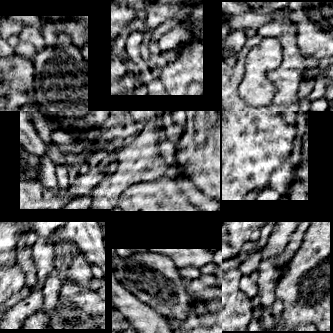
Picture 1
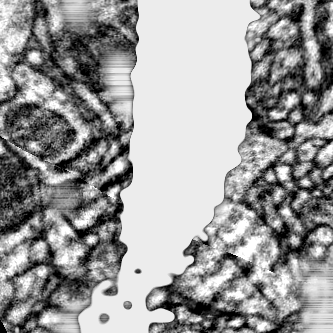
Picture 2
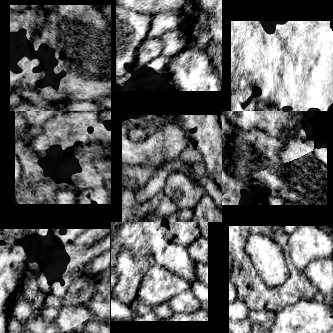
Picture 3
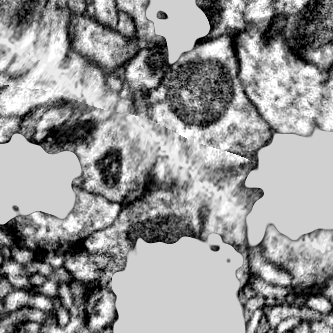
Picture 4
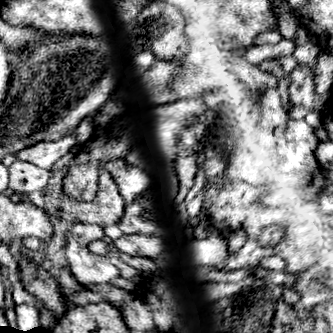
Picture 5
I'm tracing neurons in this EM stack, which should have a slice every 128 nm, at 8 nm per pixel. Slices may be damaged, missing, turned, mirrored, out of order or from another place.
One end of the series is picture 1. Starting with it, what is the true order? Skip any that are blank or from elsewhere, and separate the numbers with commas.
1, 5, 3, 2, 4

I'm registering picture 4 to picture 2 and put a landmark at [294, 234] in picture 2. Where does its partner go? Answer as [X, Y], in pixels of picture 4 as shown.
[27, 263]

